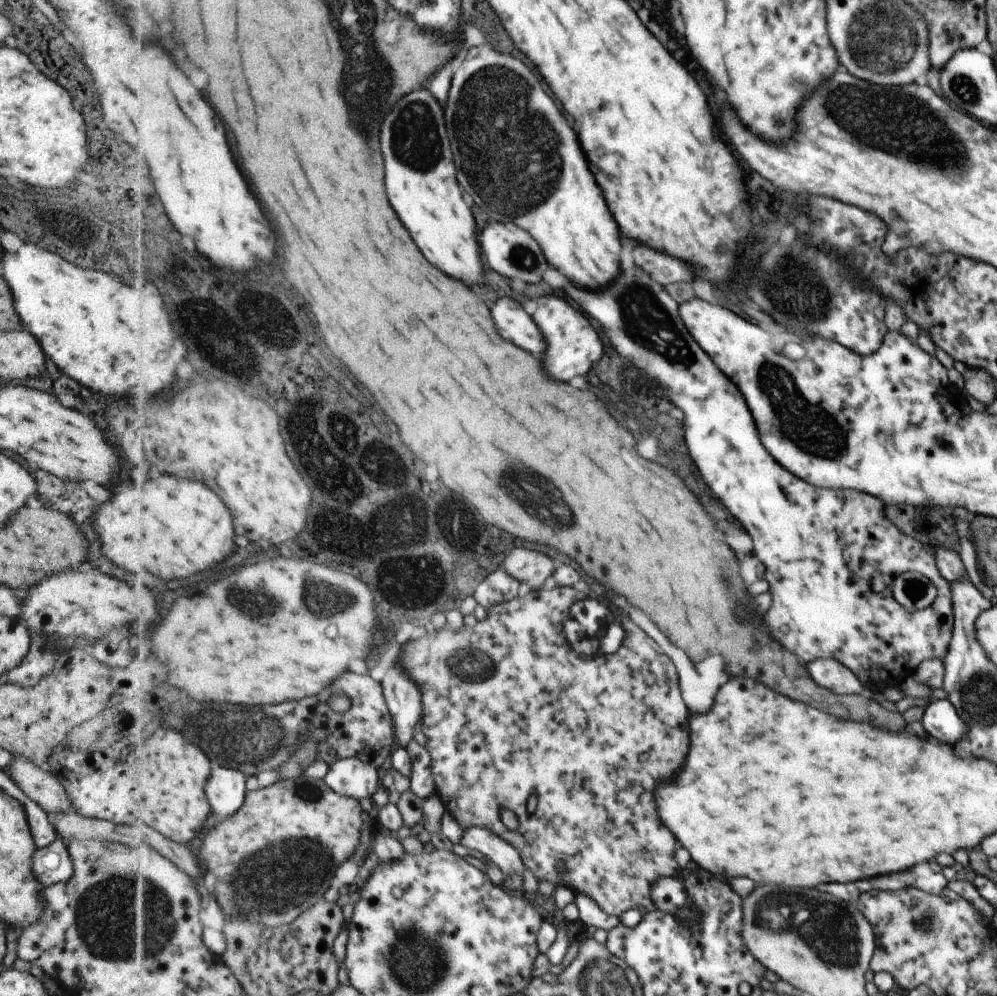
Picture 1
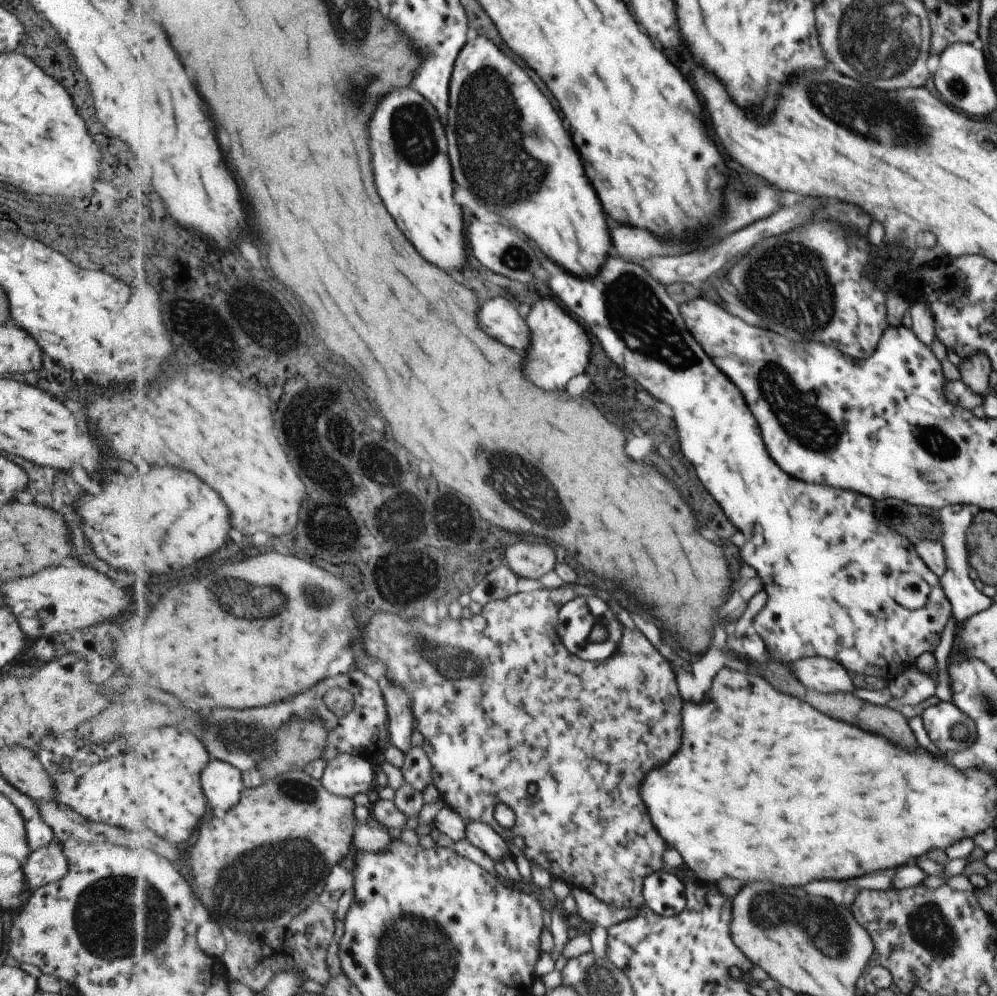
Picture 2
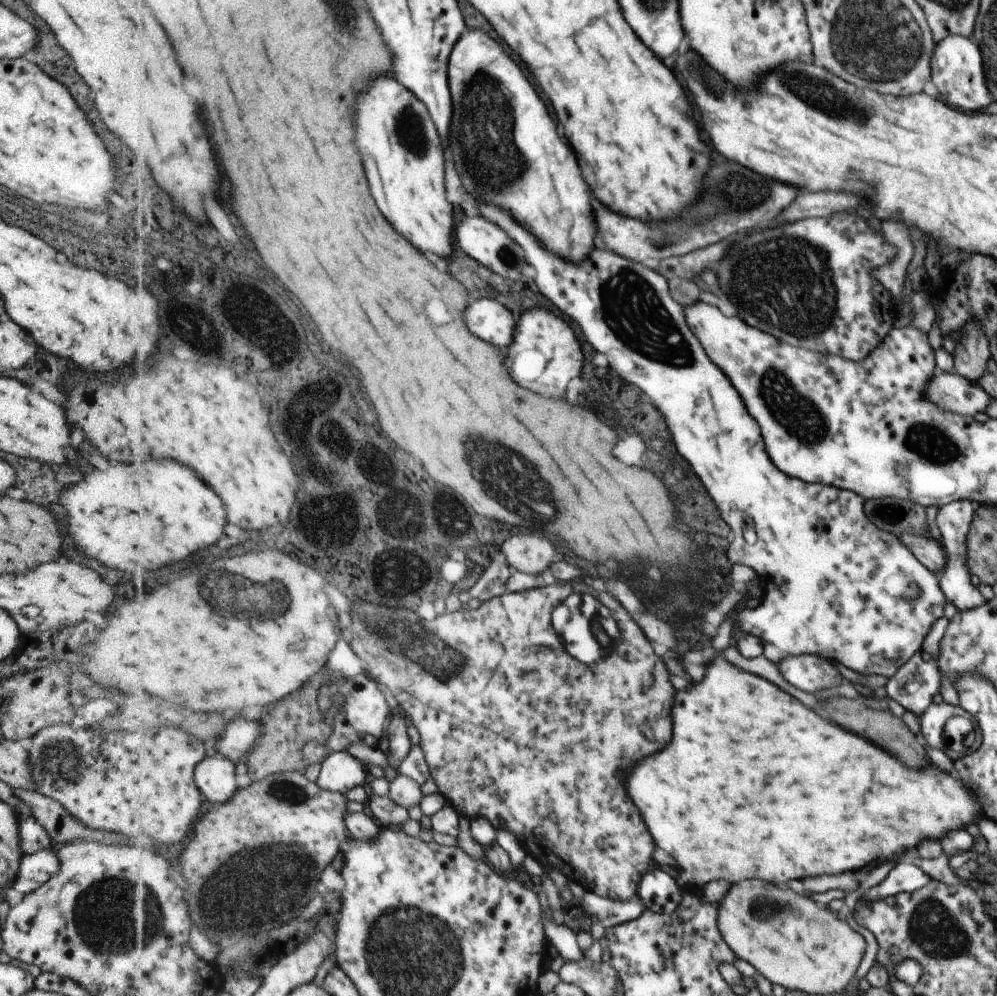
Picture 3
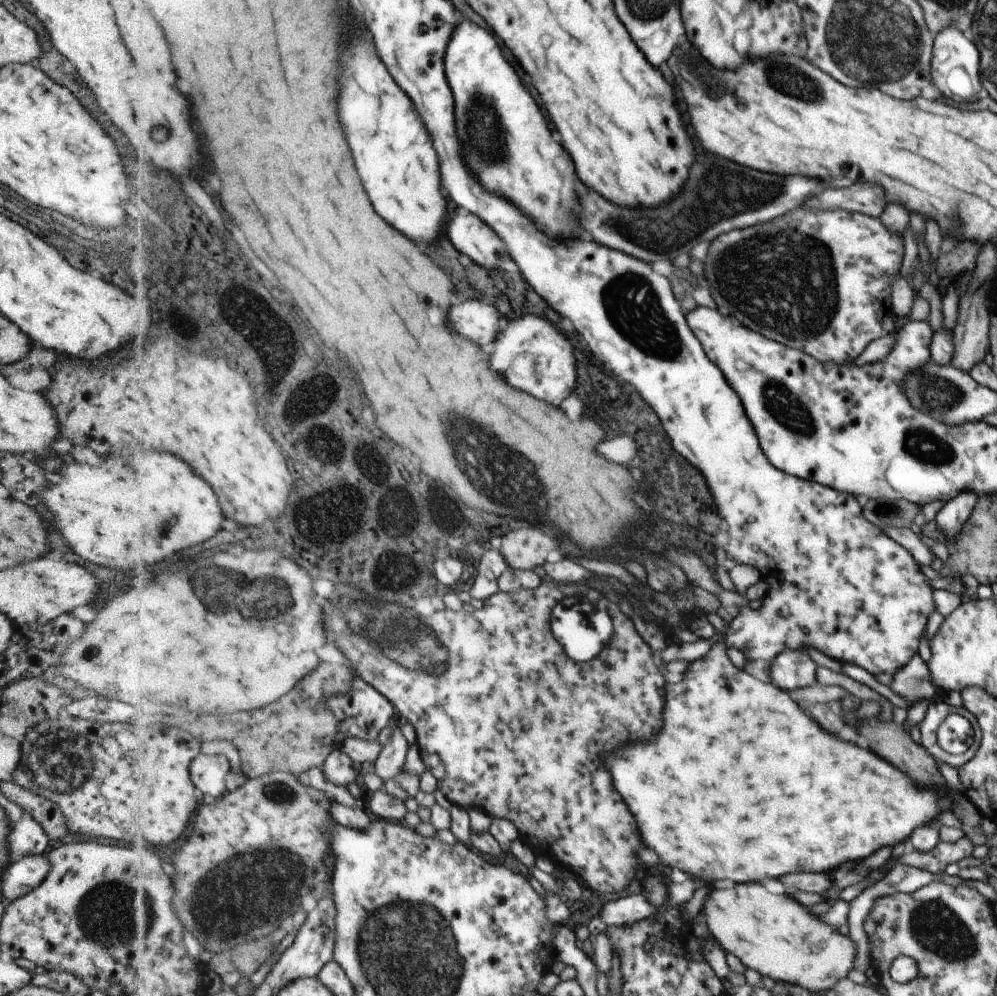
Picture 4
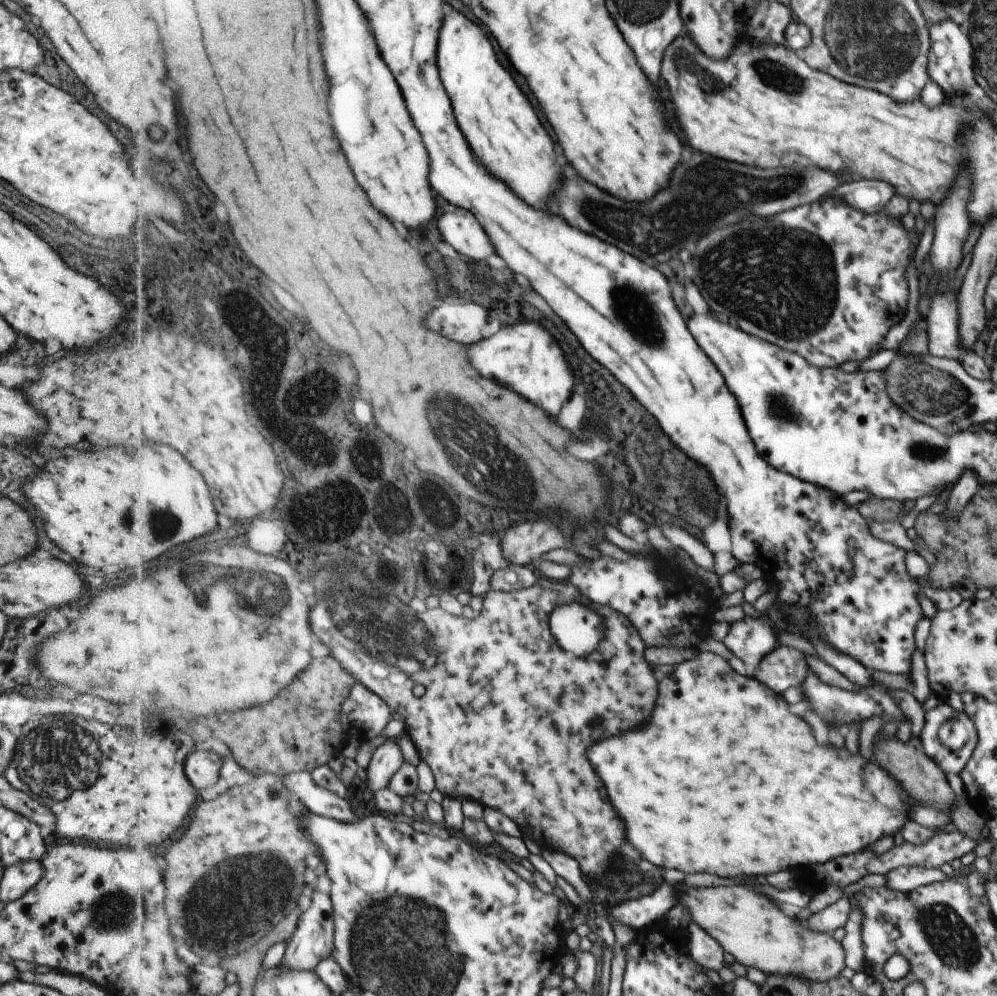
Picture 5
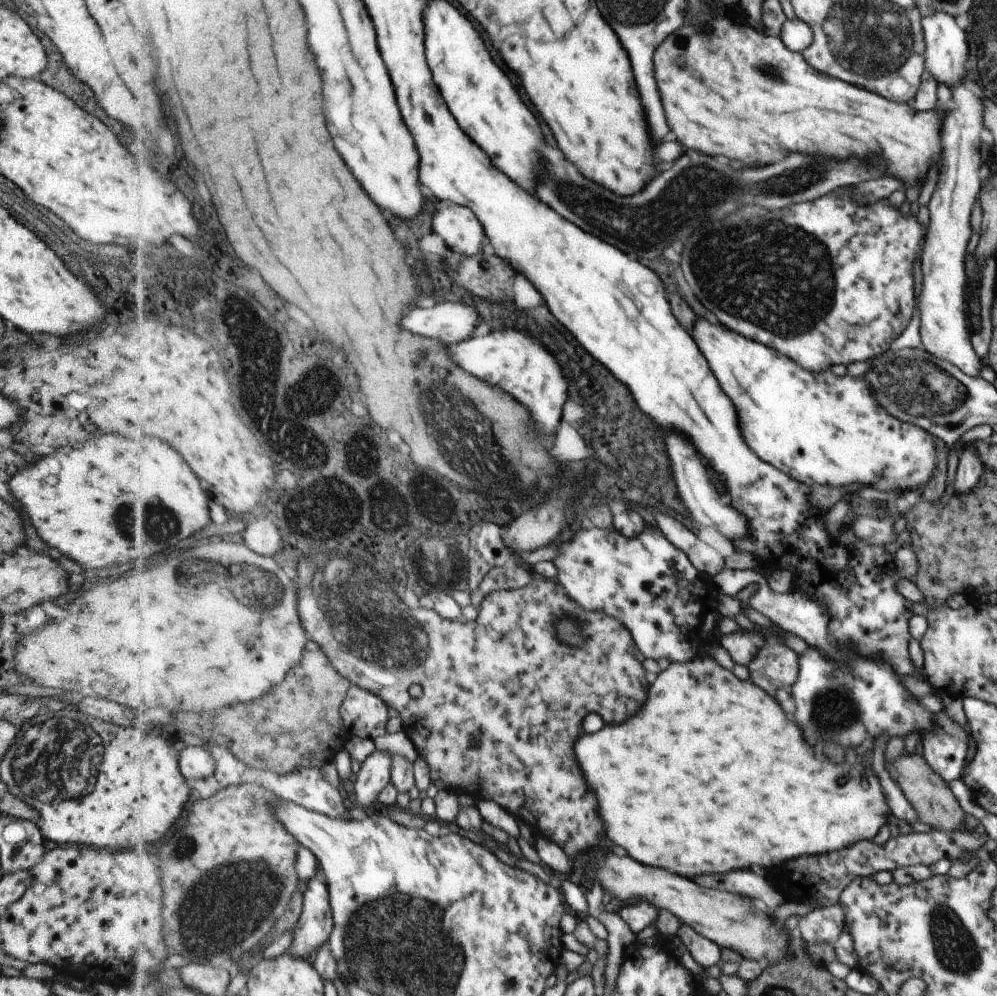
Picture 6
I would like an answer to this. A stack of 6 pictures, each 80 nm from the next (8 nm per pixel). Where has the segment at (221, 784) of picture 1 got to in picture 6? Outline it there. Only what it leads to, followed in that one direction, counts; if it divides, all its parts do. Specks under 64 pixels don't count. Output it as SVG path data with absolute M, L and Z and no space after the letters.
M189 745L180 754L180 764L183 774L189 780L207 780L215 774L215 758L213 753L203 745L201 747Z

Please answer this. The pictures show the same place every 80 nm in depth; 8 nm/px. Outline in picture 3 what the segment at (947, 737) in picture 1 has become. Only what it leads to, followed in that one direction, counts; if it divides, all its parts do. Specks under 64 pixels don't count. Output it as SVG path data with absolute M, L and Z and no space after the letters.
M944 702L939 704L929 703L929 706L924 708L924 711L917 720L921 736L923 736L926 744L931 746L931 748L935 747L937 750L942 750L952 761L963 755L955 754L949 747L946 747L942 739L942 734L945 722L955 716L963 717L973 726L975 742L965 751L966 754L972 753L981 744L981 733L979 732L979 728L977 728L977 720L969 712L965 712L959 705L949 705Z

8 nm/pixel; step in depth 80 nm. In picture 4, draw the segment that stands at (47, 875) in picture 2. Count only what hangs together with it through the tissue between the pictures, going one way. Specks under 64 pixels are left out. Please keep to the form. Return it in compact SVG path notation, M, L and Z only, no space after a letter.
M27 855L11 862L2 872L1 894L12 901L34 889L49 872L45 855Z

